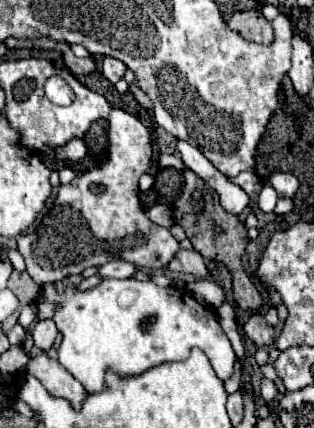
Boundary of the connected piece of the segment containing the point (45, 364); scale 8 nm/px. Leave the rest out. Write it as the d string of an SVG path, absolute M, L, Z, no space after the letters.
M47 353L31 357L27 363L27 373L37 377L53 395L73 401L73 405L81 405L81 401L85 399L85 387L57 359L51 359Z

